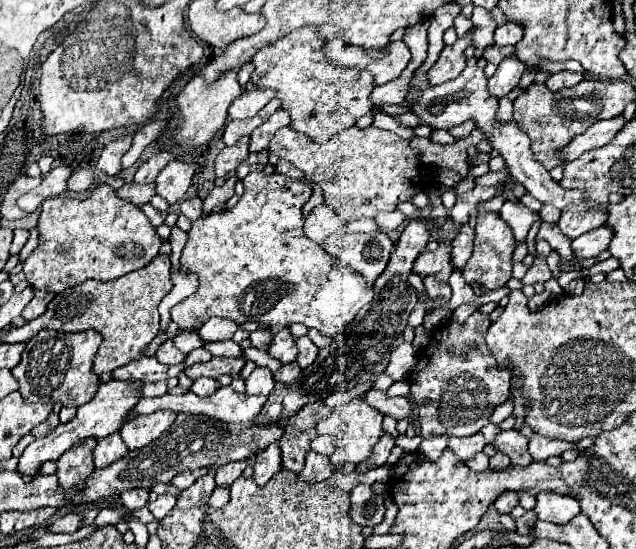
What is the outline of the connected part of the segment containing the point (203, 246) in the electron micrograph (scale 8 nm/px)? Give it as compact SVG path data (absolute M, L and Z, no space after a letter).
M259 171L249 173L243 179L243 185L245 193L233 209L209 213L205 219L193 223L183 247L181 263L185 271L199 275L199 289L171 309L171 319L185 329L203 325L209 317L217 315L235 323L253 321L271 329L303 323L307 327L315 327L321 335L343 333L357 311L373 299L373 289L367 285L363 275L355 275L349 267L341 267L339 259L327 255L321 245L313 243L303 233L301 209L311 197L311 187L281 173L265 175Z

